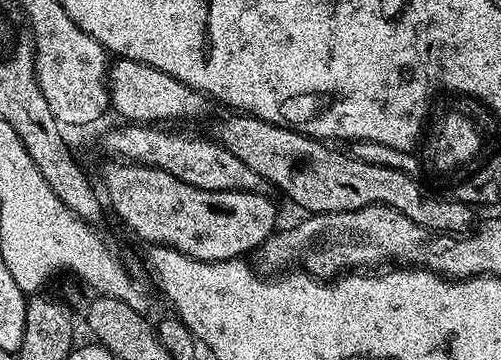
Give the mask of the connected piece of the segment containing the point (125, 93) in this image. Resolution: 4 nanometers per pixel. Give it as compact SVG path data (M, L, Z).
M115 58L108 67L110 107L134 125L162 125L165 119L198 119L206 111L207 96L176 81L168 73L140 61Z

